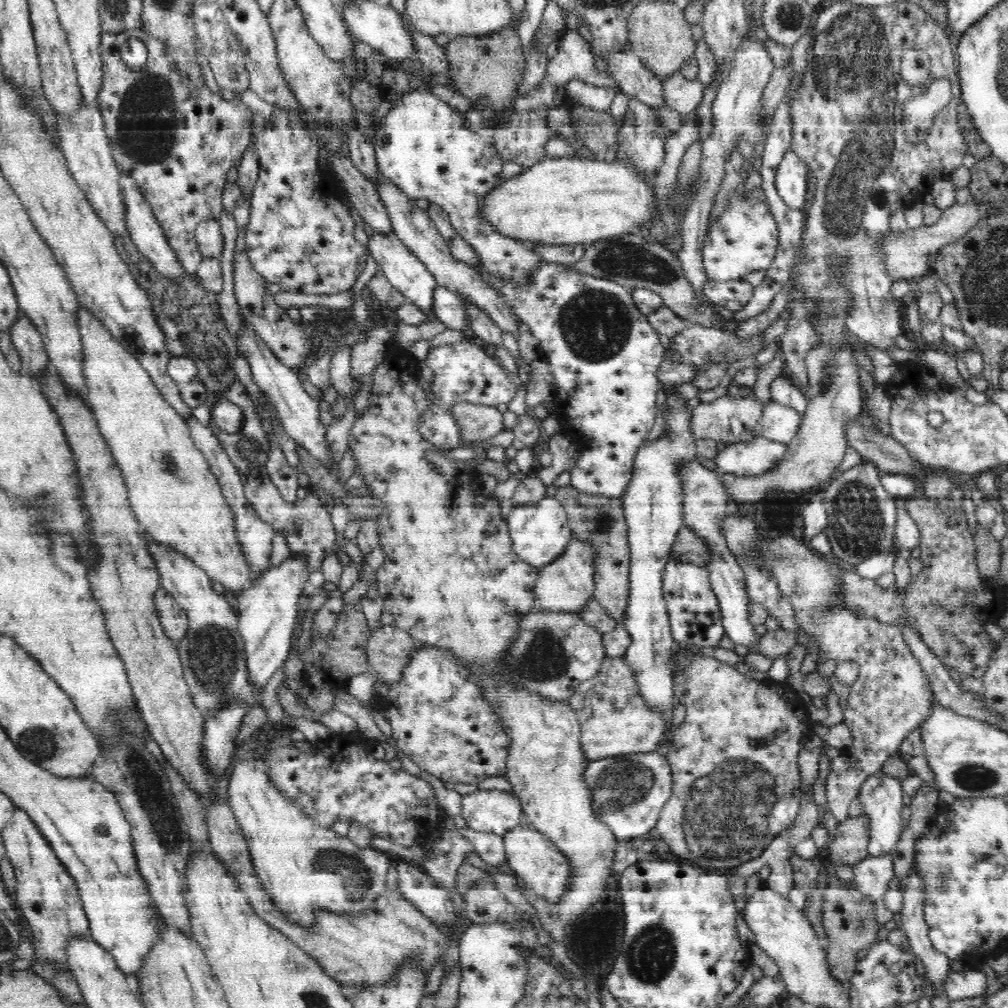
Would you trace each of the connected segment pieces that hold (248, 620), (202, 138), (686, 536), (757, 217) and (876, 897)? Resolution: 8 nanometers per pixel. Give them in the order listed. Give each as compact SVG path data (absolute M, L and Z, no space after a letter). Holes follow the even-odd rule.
M290 556L278 566L270 566L259 574L258 580L253 582L238 598L239 634L247 655L248 679L252 685L264 688L269 678L284 666L291 647L292 632L298 615L298 602L301 600L303 591L306 591L309 583L310 569L304 556Z
M136 27L119 33L103 32L101 39L102 88L97 93L98 107L103 117L105 135L108 137L112 156L121 174L130 176L144 196L145 202L152 207L153 218L164 229L165 242L169 250L176 255L181 268L194 275L202 262L202 253L196 245L195 232L200 223L206 220L220 220L222 195L227 172L230 168L240 168L251 142L252 116L248 106L241 100L228 97L226 93L216 94L208 88L204 92L204 100L196 104L184 88L180 88L180 80L168 72L168 64L164 64L164 56L160 56L160 44L152 44L144 29ZM130 38L140 40L148 50L148 60L142 68L133 70L123 62L120 48Z
M683 527L676 536L670 558L677 562L690 562L705 567L710 562L710 553L706 545L689 528Z
M738 188L730 194L727 208L721 217L706 230L701 244L701 262L710 281L724 282L744 278L752 270L767 270L775 258L779 247L779 225L769 206L752 195Z
M889 854L872 856L868 855L856 864L854 884L864 895L864 899L872 904L882 903L890 886L895 868Z

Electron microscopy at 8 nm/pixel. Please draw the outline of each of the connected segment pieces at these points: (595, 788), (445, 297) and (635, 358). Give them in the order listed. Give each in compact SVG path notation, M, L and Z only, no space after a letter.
M657 751L618 755L588 763L583 782L592 798L593 814L608 826L616 840L632 841L655 828L659 816L672 796L669 762Z
M437 283L433 290L431 309L433 316L448 329L465 332L471 327L466 301L440 283Z
M482 261L476 263L473 269L504 299L519 322L528 325L532 336L539 340L539 347L555 380L556 400L572 424L570 431L564 432L564 435L580 440L581 434L582 442L587 442L569 470L571 485L590 495L622 498L636 453L656 420L656 392L663 388L658 381L658 366L665 361L665 349L658 339L659 333L648 323L647 316L636 308L629 289L613 280L578 273L562 264L544 262L531 276L529 283L520 287L510 279L504 281L498 275L484 271Z

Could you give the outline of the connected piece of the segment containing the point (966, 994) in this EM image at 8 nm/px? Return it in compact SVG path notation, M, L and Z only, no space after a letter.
M976 967L965 971L951 971L942 984L944 995L952 1002L966 998L978 997L985 992L986 974Z

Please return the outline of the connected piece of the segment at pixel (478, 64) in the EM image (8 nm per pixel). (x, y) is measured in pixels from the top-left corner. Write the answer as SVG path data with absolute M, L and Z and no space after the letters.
M516 29L496 30L486 35L464 35L451 38L443 46L448 61L452 90L460 92L472 103L472 109L485 115L486 120L515 114L513 101L525 72L525 56Z

